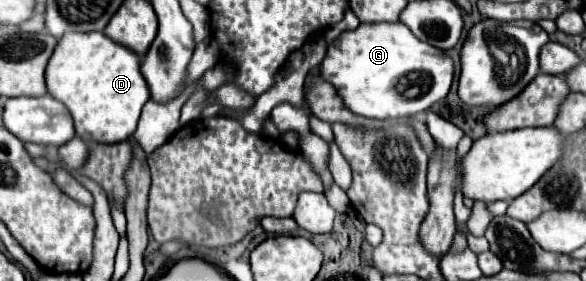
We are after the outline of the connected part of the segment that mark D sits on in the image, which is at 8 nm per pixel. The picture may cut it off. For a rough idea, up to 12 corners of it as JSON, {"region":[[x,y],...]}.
{"region":[[69,32],[47,92],[85,142],[131,138],[151,98],[141,56]]}

